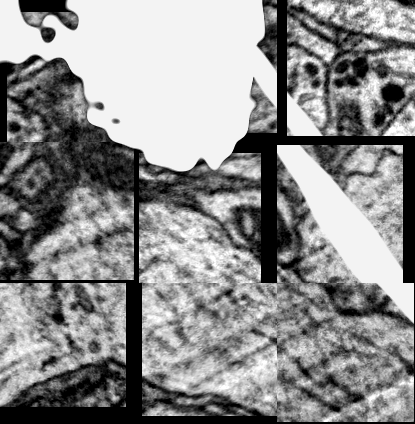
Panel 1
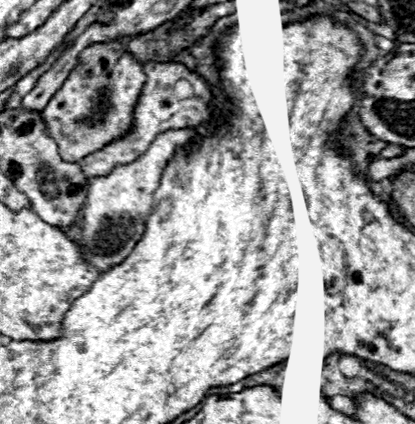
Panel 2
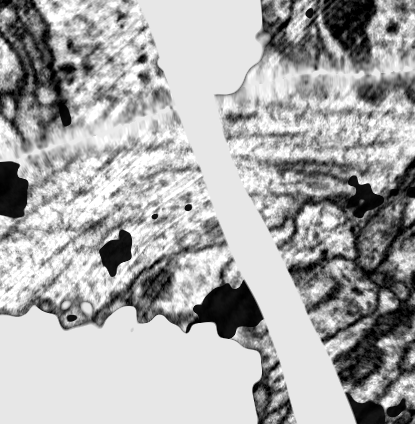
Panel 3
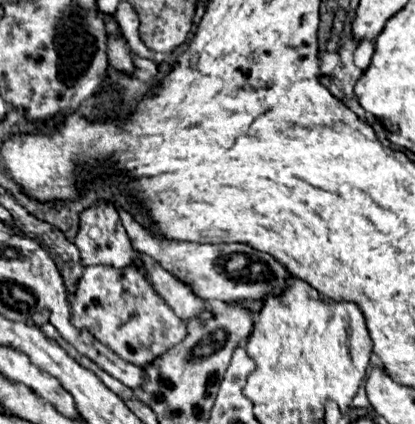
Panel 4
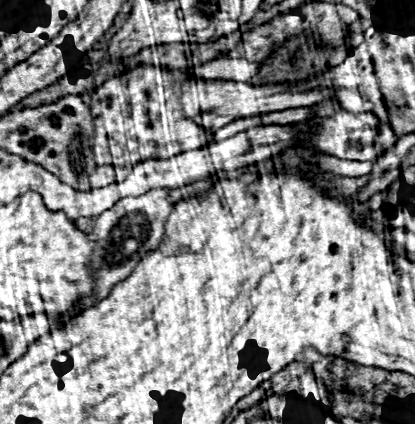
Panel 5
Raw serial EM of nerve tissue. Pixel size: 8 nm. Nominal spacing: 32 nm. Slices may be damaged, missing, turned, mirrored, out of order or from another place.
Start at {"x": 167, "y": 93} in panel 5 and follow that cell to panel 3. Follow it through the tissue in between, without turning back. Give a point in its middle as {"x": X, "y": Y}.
{"x": 357, "y": 290}

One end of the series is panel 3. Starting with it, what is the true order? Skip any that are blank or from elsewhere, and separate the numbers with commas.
3, 2, 4, 1, 5

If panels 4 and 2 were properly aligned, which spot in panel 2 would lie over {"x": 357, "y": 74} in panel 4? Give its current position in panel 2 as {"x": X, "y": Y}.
{"x": 330, "y": 395}

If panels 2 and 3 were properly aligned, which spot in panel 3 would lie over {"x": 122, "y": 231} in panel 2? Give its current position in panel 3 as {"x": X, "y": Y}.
{"x": 158, "y": 279}

